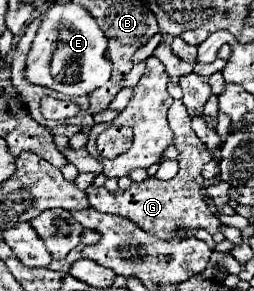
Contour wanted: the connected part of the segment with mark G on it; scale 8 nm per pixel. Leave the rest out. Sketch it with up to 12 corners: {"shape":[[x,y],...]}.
{"shape":[[182,100],[168,122],[178,174],[128,190],[88,186],[90,206],[162,240],[214,234],[220,220],[200,194],[212,154]]}

